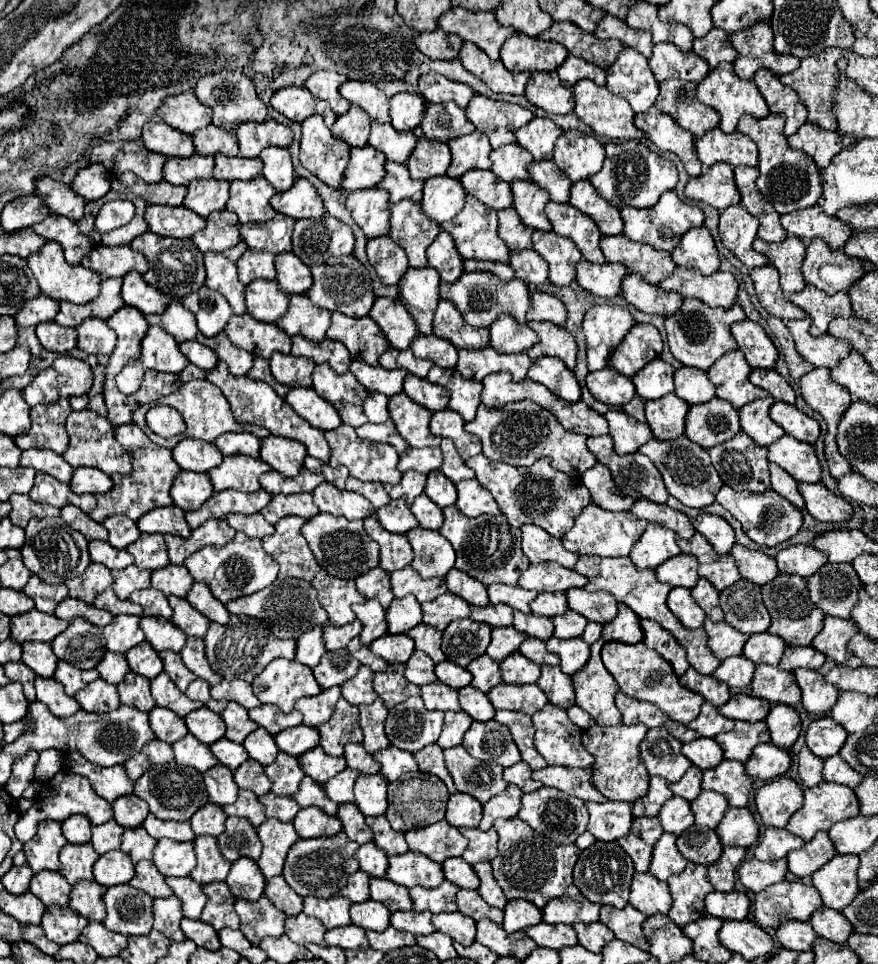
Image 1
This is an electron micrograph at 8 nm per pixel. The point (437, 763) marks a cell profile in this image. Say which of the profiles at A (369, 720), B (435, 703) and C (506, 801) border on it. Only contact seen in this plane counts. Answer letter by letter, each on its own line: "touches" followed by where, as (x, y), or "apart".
A: apart
B: apart
C: apart

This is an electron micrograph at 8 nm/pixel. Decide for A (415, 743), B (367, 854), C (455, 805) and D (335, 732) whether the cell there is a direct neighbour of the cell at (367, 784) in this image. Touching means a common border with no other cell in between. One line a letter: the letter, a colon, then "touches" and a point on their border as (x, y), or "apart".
A: apart
B: apart
C: apart
D: apart

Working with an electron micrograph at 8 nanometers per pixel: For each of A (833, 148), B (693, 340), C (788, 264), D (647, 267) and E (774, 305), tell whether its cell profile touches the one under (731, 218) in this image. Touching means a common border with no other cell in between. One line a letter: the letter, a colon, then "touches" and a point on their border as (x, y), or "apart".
A: apart
B: apart
C: touches (758, 251)
D: apart
E: touches (759, 266)

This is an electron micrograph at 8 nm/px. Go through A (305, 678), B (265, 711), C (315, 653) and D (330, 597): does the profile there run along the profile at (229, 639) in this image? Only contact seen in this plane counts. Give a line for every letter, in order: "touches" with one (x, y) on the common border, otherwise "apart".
A: touches (269, 663)
B: apart
C: touches (295, 649)
D: apart

